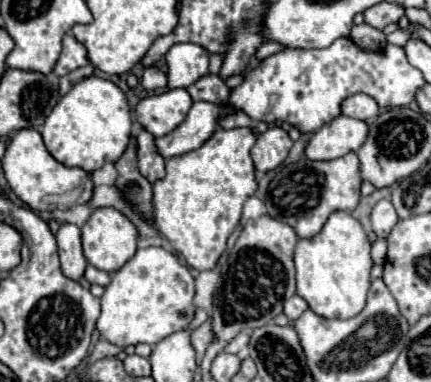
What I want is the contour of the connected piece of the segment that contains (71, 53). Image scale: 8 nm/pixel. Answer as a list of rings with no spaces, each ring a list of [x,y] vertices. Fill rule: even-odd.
[[[66,35],[64,43],[62,43],[62,53],[60,53],[52,73],[56,77],[64,77],[70,71],[74,71],[78,67],[84,67],[84,65],[88,65],[88,57],[86,57],[84,45],[80,45],[72,35]]]

